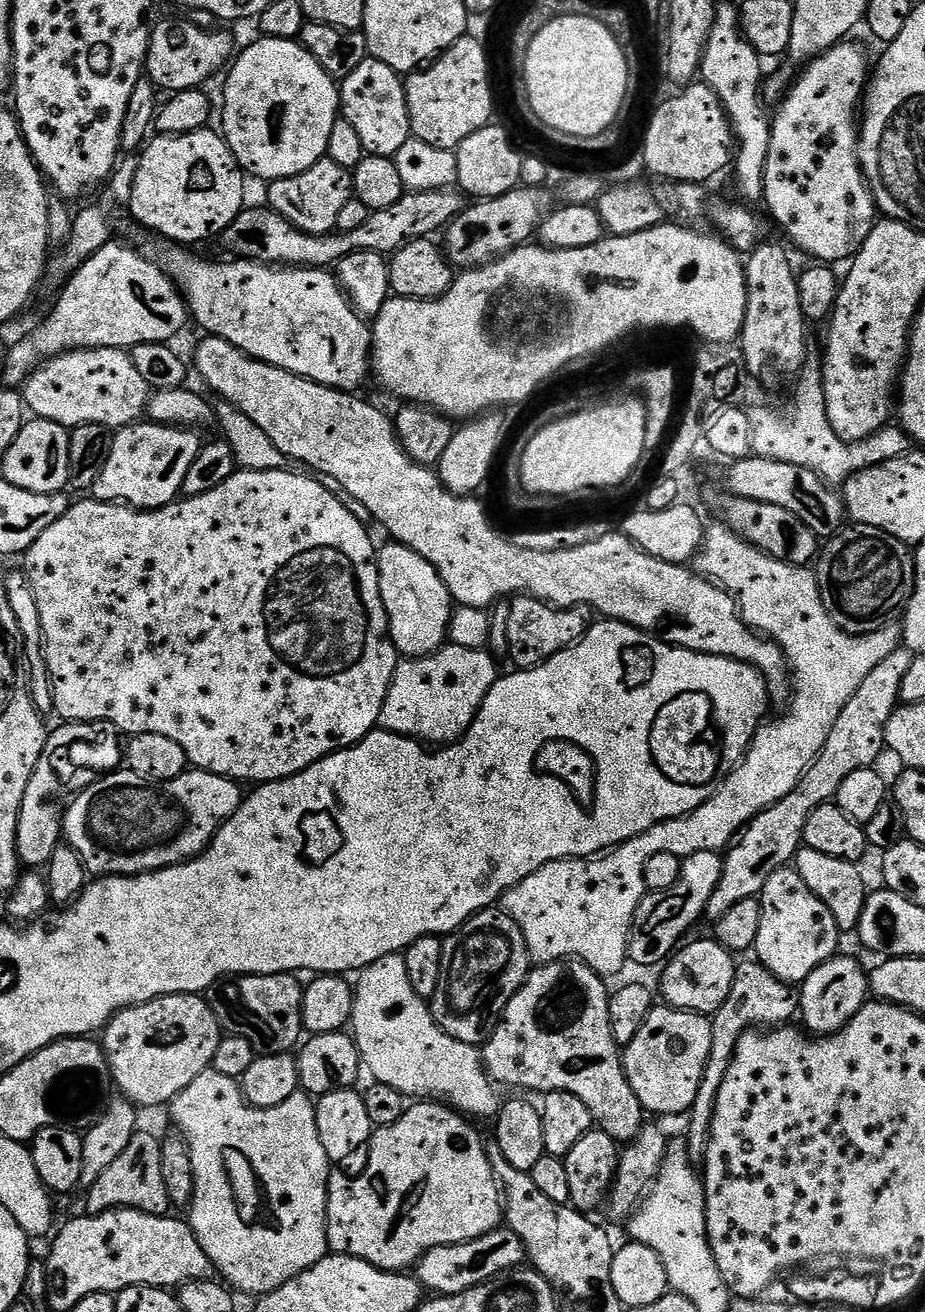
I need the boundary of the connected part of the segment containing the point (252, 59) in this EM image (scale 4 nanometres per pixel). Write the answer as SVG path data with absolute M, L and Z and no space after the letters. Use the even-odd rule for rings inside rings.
M269 36L256 40L235 57L225 75L220 128L236 163L245 173L271 182L300 174L327 155L330 133L334 122L340 118L340 91L337 81L326 74L318 60L299 41Z

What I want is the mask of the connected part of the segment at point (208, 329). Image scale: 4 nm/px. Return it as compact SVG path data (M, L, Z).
M168 246L162 259L162 267L167 272L168 277L176 283L180 289L181 296L184 297L185 304L194 324L201 328L201 333L209 336L217 336L226 342L230 342L235 348L241 348L247 356L252 356L255 360L261 360L267 364L278 366L290 374L298 374L307 380L318 382L327 388L339 388L342 392L355 393L356 388L364 384L364 379L370 376L370 361L372 359L372 329L369 321L363 320L352 306L352 301L344 294L344 289L340 287L340 281L335 275L331 276L331 271L323 268L297 268L295 266L273 266L271 264L258 264L254 260L243 258L233 259L233 264L215 264L212 260L203 260L200 256L195 256L195 251L184 246Z

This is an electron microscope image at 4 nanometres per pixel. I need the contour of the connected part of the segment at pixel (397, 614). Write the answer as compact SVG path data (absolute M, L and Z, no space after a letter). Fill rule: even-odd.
M395 542L379 549L376 568L380 571L380 593L388 615L388 634L397 653L404 658L415 658L443 648L448 640L454 601L438 570L422 554L414 554L414 550Z

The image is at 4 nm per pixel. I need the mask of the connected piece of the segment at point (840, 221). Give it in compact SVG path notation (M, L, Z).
M841 42L828 52L824 52L821 56L814 60L807 61L803 65L804 73L796 80L796 85L789 87L785 91L784 99L779 101L777 112L774 112L774 140L777 145L780 144L796 144L796 156L779 156L773 154L768 157L766 162L766 174L764 175L764 198L763 203L768 204L767 215L780 223L780 228L805 252L806 255L812 256L813 261L823 262L829 266L835 265L835 260L851 261L856 251L863 246L866 238L870 234L872 225L878 219L878 209L876 207L876 199L872 197L872 191L868 189L868 180L864 176L863 170L860 169L860 142L858 139L858 113L862 108L862 101L866 95L866 85L870 79L870 64L868 68L868 60L864 57L864 52L856 44L848 44L852 42Z

